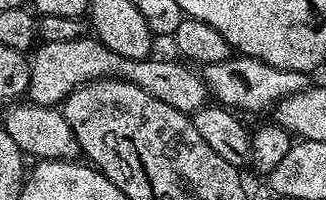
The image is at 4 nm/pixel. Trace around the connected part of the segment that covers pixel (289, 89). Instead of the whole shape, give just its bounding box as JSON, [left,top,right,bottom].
[201,56,307,114]

